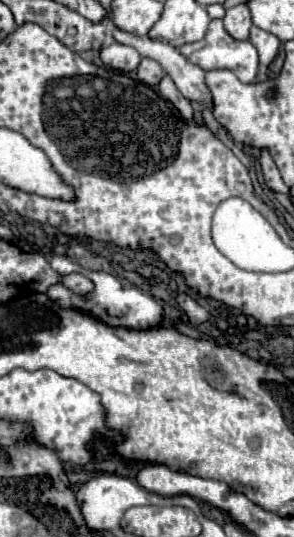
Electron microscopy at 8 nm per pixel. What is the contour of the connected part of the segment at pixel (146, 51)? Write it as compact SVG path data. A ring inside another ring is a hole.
M114 30L114 38L120 44L134 46L140 52L140 56L154 58L156 62L160 62L162 70L166 74L170 74L170 78L176 82L176 86L184 98L196 100L200 104L212 104L212 94L204 80L206 72L200 66L188 62L174 46L170 46L166 42L154 42L148 36L138 38L138 36L120 32L120 30Z

